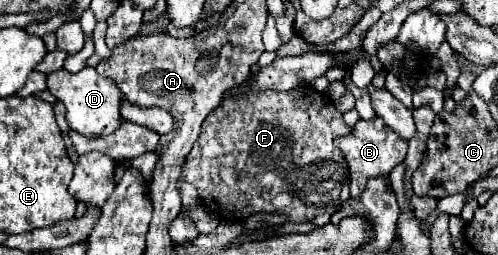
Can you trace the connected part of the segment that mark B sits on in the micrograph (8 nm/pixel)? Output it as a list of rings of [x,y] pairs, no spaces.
[[[374,118],[374,120],[358,120],[356,126],[352,128],[352,132],[348,136],[340,136],[334,140],[334,146],[338,146],[338,150],[342,152],[342,156],[348,162],[350,168],[350,194],[354,198],[358,198],[362,194],[362,188],[366,186],[368,178],[380,176],[380,174],[390,174],[394,166],[402,164],[406,150],[408,150],[408,142],[402,140],[392,128],[386,126],[386,122],[382,118]]]

